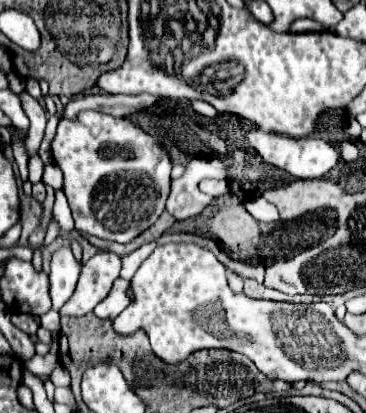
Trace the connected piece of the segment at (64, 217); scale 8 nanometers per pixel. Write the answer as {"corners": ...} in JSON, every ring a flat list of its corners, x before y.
{"corners":[[55,192,53,214,55,214,55,218,59,220,59,224,61,224,63,230,67,230,67,232,75,232,73,218,71,218,71,210,69,210,69,204,67,204,67,198,65,198,63,192]]}

